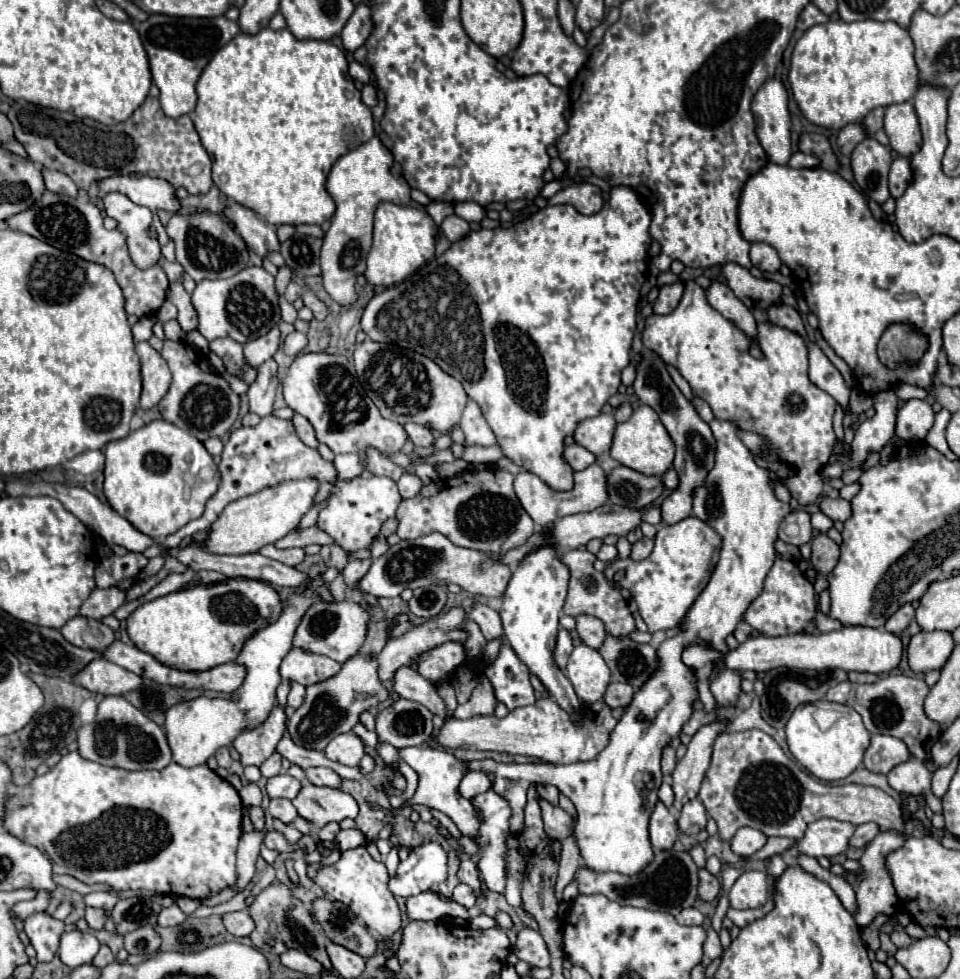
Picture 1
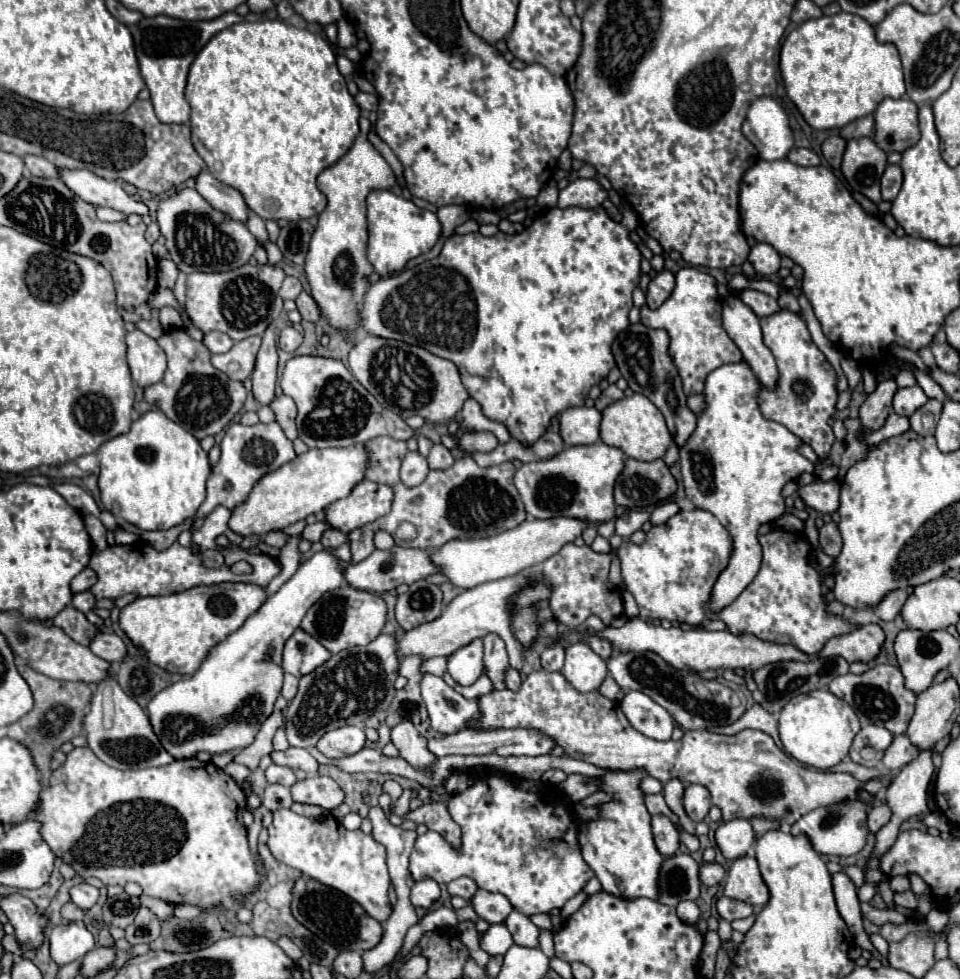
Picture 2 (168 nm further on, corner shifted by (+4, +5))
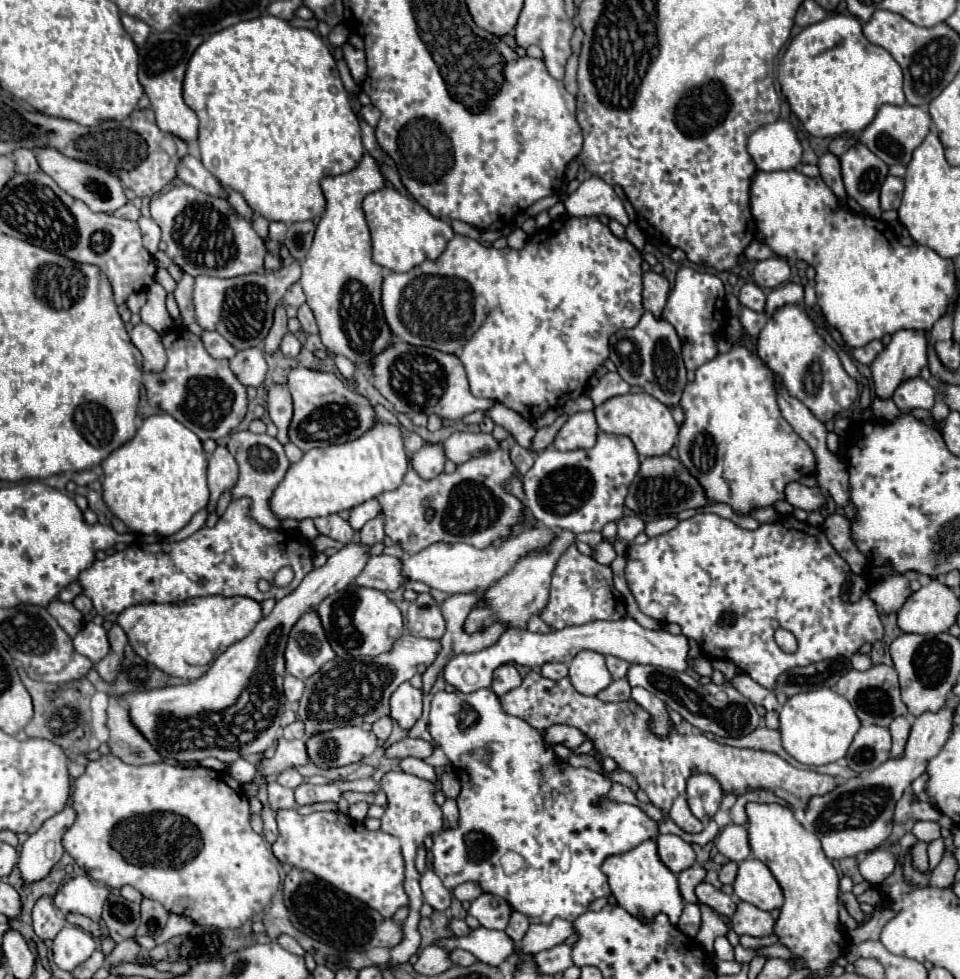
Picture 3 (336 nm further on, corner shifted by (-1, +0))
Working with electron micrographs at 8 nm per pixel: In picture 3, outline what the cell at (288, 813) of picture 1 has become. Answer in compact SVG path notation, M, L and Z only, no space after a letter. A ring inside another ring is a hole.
M269 782L267 784L267 796L269 796L269 804L273 810L283 810L283 808L295 808L295 798L293 798L293 790L285 788L277 782Z

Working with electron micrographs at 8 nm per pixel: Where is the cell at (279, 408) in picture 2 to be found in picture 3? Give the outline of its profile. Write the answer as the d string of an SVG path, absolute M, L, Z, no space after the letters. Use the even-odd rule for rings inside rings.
M267 384L267 412L273 420L273 424L277 426L277 440L281 444L287 444L287 426L291 422L291 414L293 414L293 402L291 402L291 394L287 390L285 384Z

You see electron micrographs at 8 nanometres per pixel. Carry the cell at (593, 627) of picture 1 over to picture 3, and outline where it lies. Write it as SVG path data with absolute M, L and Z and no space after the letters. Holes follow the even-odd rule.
M607 656L607 668L611 672L611 676L617 680L617 678L625 678L627 676L627 670L629 670L629 662L621 660L621 658L615 658L615 656Z

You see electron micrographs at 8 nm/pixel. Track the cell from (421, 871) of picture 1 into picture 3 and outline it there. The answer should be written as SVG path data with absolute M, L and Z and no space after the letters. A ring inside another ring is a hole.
M489 688L471 694L437 692L431 700L429 732L435 744L441 746L451 760L461 780L461 792L457 796L459 824L457 828L441 832L431 848L435 858L431 868L449 890L471 880L477 882L483 892L507 900L511 908L525 914L533 924L551 924L553 918L573 922L593 900L611 896L607 876L601 870L605 858L629 852L641 842L659 836L659 824L649 818L645 810L609 800L611 780L607 774L583 766L575 768L569 762L559 760L555 750L543 742L539 730L525 720L503 712L499 696ZM509 850L515 850L525 858L523 868L511 876L503 872L499 862Z

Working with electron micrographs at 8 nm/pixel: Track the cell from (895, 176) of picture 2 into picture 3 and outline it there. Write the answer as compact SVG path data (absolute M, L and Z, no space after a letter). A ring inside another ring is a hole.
M887 176L881 186L881 210L897 210L903 196L903 180Z

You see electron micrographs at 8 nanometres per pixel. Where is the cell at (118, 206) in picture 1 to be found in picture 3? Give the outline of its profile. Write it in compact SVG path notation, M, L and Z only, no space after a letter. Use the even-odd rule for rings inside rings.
M41 146L41 148L33 148L33 154L37 158L37 164L39 168L51 176L57 186L61 190L65 190L67 194L71 194L73 198L85 202L93 212L105 212L105 214L113 214L117 208L125 206L127 204L127 198L123 194L123 186L121 186L121 180L117 176L113 176L111 172L99 168L99 166L93 166L93 164L87 164L87 162L81 162L81 160L75 160L75 158L67 158L63 156L59 150L51 148L51 146Z

